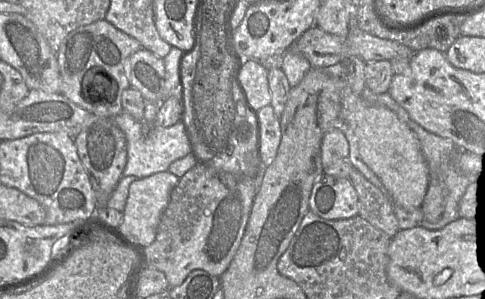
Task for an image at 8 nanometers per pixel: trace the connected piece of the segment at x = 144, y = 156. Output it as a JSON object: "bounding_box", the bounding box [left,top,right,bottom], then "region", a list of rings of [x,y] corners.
{"bounding_box":[113,112,192,178],"region":[[[127,112],[113,117],[113,121],[122,130],[127,144],[127,162],[122,177],[143,178],[158,172],[168,171],[170,164],[192,152],[192,146],[182,120],[169,127],[154,125],[148,136],[141,132],[142,121],[134,119]]]}

